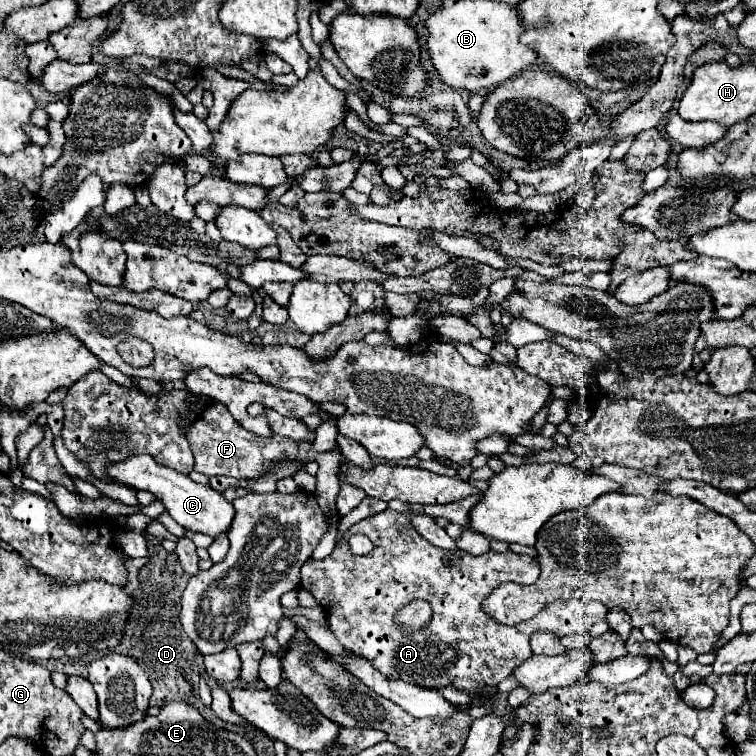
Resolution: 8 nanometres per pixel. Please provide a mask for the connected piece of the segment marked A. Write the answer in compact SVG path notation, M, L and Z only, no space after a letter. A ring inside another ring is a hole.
M386 509L382 513L376 513L376 515L370 515L362 521L358 521L356 525L352 525L344 533L344 537L340 539L336 549L326 559L320 559L320 561L310 559L300 567L300 585L306 591L310 591L318 599L318 603L324 607L324 611L328 613L330 631L348 651L352 651L360 657L366 657L376 669L380 669L380 673L386 673L386 677L402 679L406 683L414 683L418 687L430 687L430 689L452 685L452 687L456 687L460 691L468 691L468 693L480 693L486 687L498 685L522 661L526 661L530 657L530 635L532 633L548 631L556 637L574 635L574 633L588 633L594 623L598 623L606 617L608 609L602 603L580 601L580 599L554 601L554 603L546 605L530 621L518 623L514 627L502 625L482 611L484 599L498 585L502 585L506 581L532 585L532 583L536 583L538 577L540 577L540 567L538 567L536 557L518 555L514 551L496 553L492 549L484 555L478 555L478 557L470 555L466 551L460 551L460 549L444 551L444 549L428 543L412 527L406 513L398 513L392 509ZM354 533L364 533L374 543L374 551L364 555L364 557L352 555L352 551L348 547L348 539ZM444 555L452 559L452 567L446 567L442 563ZM414 599L428 601L432 605L432 611L434 611L432 623L424 629L424 633L406 633L402 627L398 627L394 623L396 611Z

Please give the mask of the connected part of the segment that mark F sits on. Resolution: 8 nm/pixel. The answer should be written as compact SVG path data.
M212 403L200 417L188 427L186 439L194 453L194 471L204 473L206 477L228 475L234 479L258 479L262 471L270 469L274 463L282 459L296 459L298 443L272 435L268 439L258 437L246 431L222 403Z

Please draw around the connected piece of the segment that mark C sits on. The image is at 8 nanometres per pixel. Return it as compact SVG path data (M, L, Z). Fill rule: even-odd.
M130 455L124 461L108 463L104 473L114 483L120 483L120 485L130 487L134 491L150 491L158 501L164 503L170 517L190 531L206 533L210 537L218 537L220 533L226 533L226 529L232 523L234 507L232 507L230 501L224 499L222 493L214 491L208 485L194 483L184 473L178 473L178 471L164 467L164 465L158 465L150 455Z

